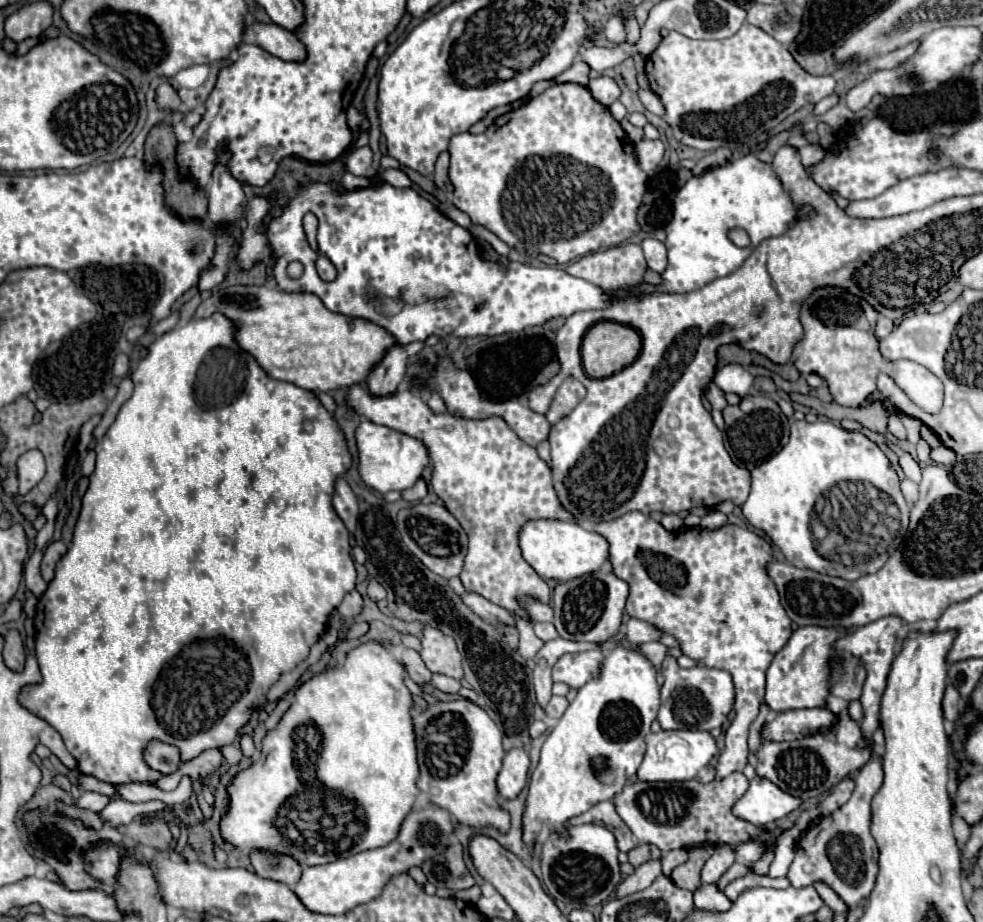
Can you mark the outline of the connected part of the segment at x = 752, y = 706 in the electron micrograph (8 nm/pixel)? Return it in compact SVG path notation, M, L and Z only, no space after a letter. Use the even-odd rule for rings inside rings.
M630 511L610 523L598 523L596 533L600 533L610 545L612 571L630 585L630 595L626 601L628 615L644 619L668 635L674 635L682 645L682 653L698 659L700 665L722 669L732 675L736 685L736 717L726 731L726 749L718 755L716 779L742 771L748 755L748 727L756 719L758 707L764 699L766 669L792 635L792 621L780 605L774 581L770 575L766 575L766 563L772 559L770 545L754 531L736 525L726 525L718 531L690 527L670 533L654 519L645 519L640 511Z

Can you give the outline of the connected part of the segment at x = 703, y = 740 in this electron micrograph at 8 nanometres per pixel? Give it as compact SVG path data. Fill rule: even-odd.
M658 731L646 735L646 753L644 761L638 767L638 779L640 781L690 781L698 775L698 771L718 755L716 739L708 731Z

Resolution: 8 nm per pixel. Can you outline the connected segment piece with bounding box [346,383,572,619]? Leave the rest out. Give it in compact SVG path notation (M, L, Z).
M356 383L346 387L346 403L372 423L406 433L426 445L432 467L432 489L460 521L470 539L460 575L468 591L524 619L528 615L518 605L522 597L532 595L542 603L550 601L550 587L518 551L518 527L526 519L572 519L572 515L558 503L550 467L538 457L534 447L520 441L502 417L454 419L450 413L434 415L422 397L408 387L398 387L390 395L372 395L366 385Z

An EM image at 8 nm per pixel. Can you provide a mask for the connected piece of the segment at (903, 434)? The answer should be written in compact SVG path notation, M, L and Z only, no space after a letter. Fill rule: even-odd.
M891 415L889 417L888 432L892 433L896 438L903 440L907 438L907 432L900 421L898 415Z

